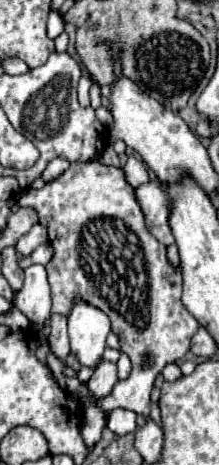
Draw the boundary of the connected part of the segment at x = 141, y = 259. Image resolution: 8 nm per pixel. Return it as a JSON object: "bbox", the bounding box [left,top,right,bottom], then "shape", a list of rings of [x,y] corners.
{"bbox":[18,161,200,415],"shape":[[[100,161],[70,163],[70,167],[58,179],[46,183],[42,189],[24,189],[18,205],[38,211],[40,223],[46,225],[50,243],[54,247],[54,257],[46,265],[48,283],[52,289],[50,315],[68,315],[74,293],[78,293],[84,301],[90,301],[110,317],[112,331],[120,339],[120,351],[126,353],[132,361],[130,377],[126,381],[118,381],[112,393],[100,401],[100,407],[106,415],[116,407],[150,415],[150,393],[154,389],[154,379],[168,363],[176,363],[188,353],[190,339],[200,329],[200,323],[182,305],[182,269],[174,267],[166,259],[166,247],[158,243],[158,239],[152,237],[152,233],[146,229],[144,213],[134,197],[134,187],[126,181],[124,171]]]}

